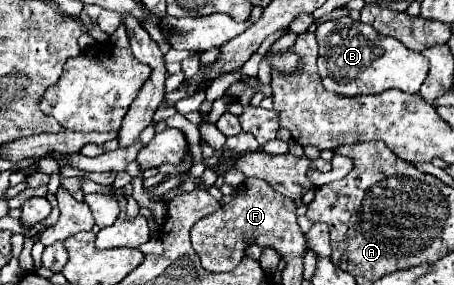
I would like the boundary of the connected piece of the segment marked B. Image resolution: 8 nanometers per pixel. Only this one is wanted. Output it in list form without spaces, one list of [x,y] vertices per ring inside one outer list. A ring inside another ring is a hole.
[[[349,16],[337,22],[321,22],[315,34],[319,42],[319,76],[329,92],[341,96],[361,96],[399,88],[403,92],[417,94],[427,76],[429,62],[423,54],[403,48],[403,44],[395,38],[381,36],[369,24],[355,22]]]

